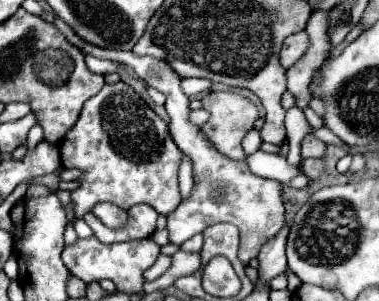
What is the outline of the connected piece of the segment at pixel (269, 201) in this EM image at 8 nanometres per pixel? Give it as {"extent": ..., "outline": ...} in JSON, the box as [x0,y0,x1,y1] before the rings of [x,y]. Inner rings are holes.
{"extent":[53,18,287,266],"outline":[[[55,18],[53,24],[73,46],[81,48],[85,54],[91,54],[91,56],[103,58],[103,60],[113,60],[113,62],[119,62],[119,64],[135,70],[135,74],[141,80],[145,80],[147,86],[153,86],[167,96],[165,110],[171,118],[169,132],[171,132],[175,144],[179,146],[179,150],[185,152],[193,160],[193,180],[195,180],[195,186],[193,186],[189,198],[183,200],[171,214],[167,214],[169,240],[175,242],[177,246],[181,246],[185,240],[203,232],[207,226],[213,226],[217,222],[229,222],[239,228],[239,234],[241,234],[239,260],[243,262],[243,266],[249,266],[249,260],[257,258],[261,244],[265,244],[271,236],[275,236],[283,228],[283,224],[287,224],[283,218],[285,208],[283,208],[283,200],[281,200],[281,182],[259,178],[249,172],[245,162],[229,160],[227,156],[215,152],[213,144],[209,144],[209,140],[203,136],[201,128],[193,126],[189,122],[189,110],[191,110],[189,98],[181,90],[179,74],[167,62],[151,58],[151,56],[137,56],[133,52],[119,52],[119,50],[89,44],[87,40],[77,36],[77,32],[69,24],[65,24],[61,18]]]}

